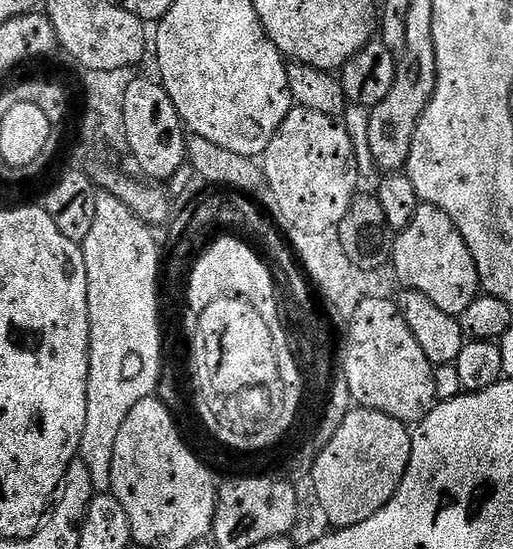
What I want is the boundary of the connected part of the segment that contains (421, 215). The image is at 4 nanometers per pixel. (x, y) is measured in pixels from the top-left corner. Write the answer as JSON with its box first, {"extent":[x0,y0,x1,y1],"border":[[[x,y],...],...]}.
{"extent":[389,203,481,318],"border":[[[420,203],[409,224],[394,237],[389,264],[404,289],[420,292],[437,310],[456,318],[469,309],[481,292],[477,268],[458,230],[432,204]]]}

